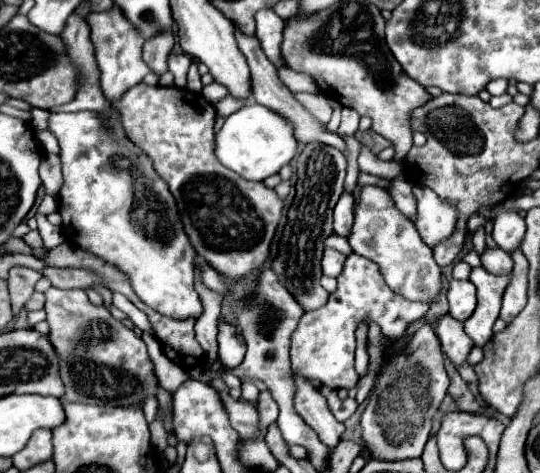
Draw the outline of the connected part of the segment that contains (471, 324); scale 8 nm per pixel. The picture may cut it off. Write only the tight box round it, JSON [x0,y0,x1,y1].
[464,267,510,347]

